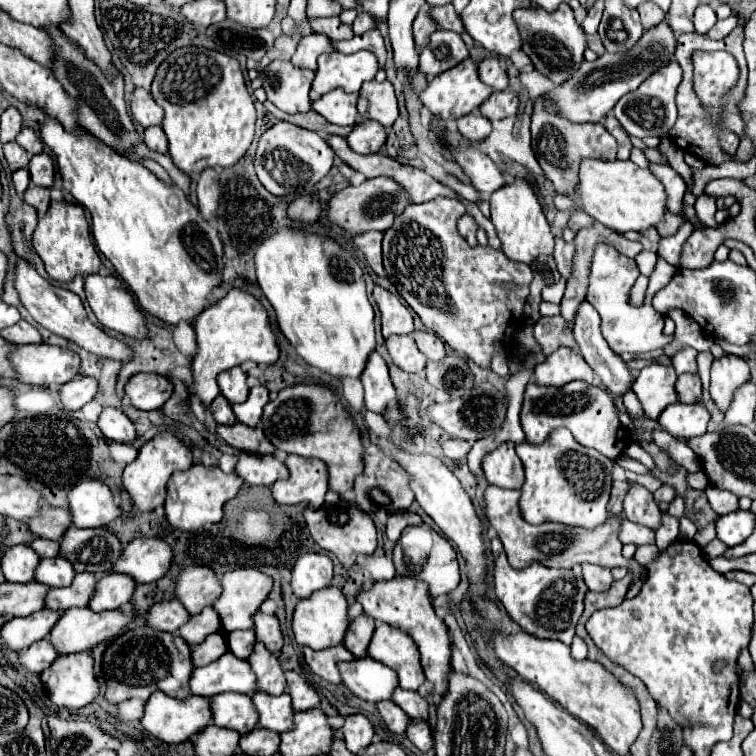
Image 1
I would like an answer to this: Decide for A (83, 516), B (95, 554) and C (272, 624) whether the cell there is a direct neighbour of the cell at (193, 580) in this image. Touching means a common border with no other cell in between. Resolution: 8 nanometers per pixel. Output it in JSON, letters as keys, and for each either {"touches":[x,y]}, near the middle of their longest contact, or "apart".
{"A":"apart","B":"apart","C":"apart"}

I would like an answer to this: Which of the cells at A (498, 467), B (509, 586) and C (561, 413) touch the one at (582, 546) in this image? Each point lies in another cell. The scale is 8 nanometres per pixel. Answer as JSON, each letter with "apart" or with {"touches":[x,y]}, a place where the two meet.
{"A":{"touches":[504,487]},"B":{"touches":[528,565]},"C":"apart"}

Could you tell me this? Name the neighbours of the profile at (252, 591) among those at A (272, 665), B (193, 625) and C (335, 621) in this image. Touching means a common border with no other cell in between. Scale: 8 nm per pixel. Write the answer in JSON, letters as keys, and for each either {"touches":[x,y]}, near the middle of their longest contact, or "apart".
{"A":"apart","B":{"touches":[217,617]},"C":"apart"}

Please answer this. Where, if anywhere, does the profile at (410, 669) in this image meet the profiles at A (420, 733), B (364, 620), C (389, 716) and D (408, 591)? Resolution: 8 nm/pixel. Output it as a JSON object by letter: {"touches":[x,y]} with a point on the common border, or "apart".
{"A":"apart","B":{"touches":[370,640]},"C":"apart","D":{"touches":[411,639]}}

